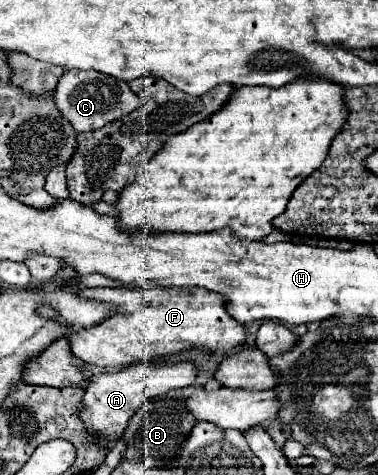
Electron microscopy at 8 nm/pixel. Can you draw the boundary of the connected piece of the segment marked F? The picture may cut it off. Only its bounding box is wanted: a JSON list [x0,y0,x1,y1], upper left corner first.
[70,288,244,368]

